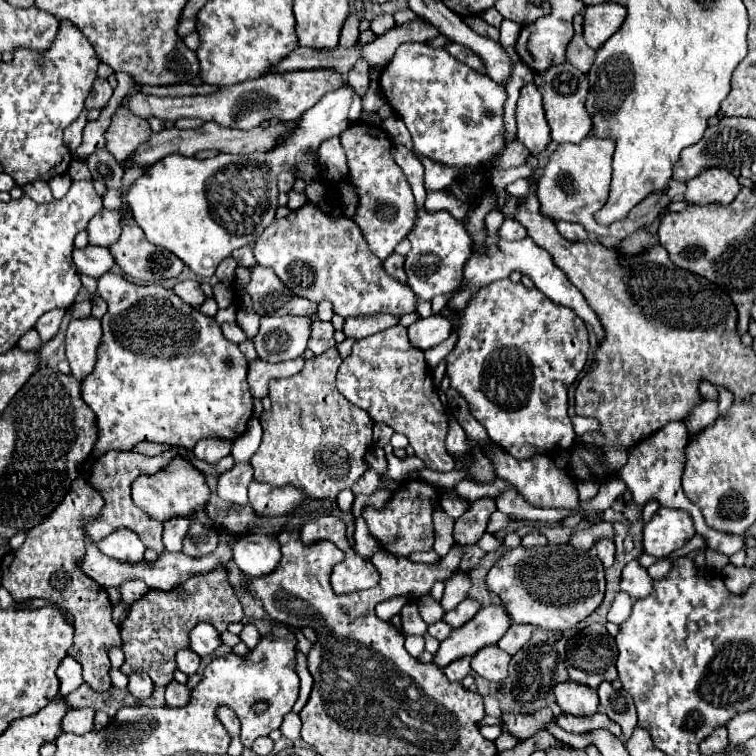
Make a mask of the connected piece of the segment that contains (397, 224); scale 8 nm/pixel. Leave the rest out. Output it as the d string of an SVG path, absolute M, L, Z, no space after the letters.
M368 122L353 124L340 134L340 142L348 156L348 180L358 188L360 194L354 222L358 222L370 250L380 260L386 260L394 252L396 244L408 236L414 224L416 204L410 184L400 166L392 160L390 138L382 128Z

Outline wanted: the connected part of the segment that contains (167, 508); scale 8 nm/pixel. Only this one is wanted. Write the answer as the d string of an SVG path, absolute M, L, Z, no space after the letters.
M174 458L160 474L154 476L138 476L132 482L132 500L138 508L142 508L152 518L166 522L174 516L186 516L192 518L196 510L204 508L210 500L210 488L206 484L206 478L200 470L196 470L188 460Z

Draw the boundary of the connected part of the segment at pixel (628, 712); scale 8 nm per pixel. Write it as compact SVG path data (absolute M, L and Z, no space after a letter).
M602 682L598 688L600 696L600 712L604 712L610 720L620 724L624 738L630 738L636 728L636 706L626 690L612 688L610 682Z

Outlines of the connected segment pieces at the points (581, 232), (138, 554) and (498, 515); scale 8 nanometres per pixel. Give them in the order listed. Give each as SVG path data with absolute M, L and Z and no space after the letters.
M556 222L558 226L558 232L568 238L568 240L586 240L588 238L588 232L580 226L580 224L570 224L570 222Z
M116 530L114 534L100 540L96 546L102 554L128 564L142 562L144 550L146 550L140 538L132 530Z
M494 512L492 514L492 518L490 518L490 522L488 522L488 530L492 532L492 534L496 534L496 532L500 532L500 530L504 530L506 526L508 526L508 516L504 516L502 512Z

